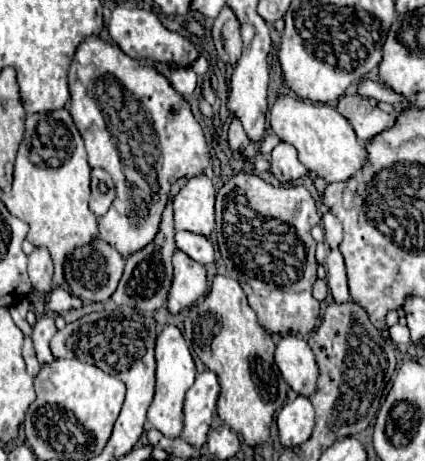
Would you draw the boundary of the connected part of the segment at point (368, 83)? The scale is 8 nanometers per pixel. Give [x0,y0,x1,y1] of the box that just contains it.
[357,80,401,104]

